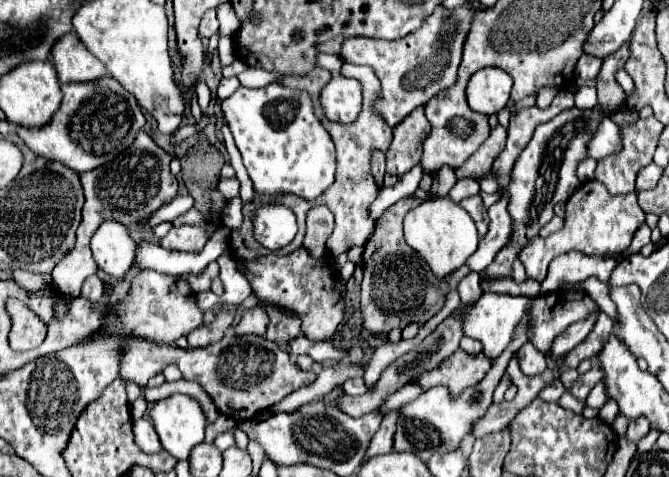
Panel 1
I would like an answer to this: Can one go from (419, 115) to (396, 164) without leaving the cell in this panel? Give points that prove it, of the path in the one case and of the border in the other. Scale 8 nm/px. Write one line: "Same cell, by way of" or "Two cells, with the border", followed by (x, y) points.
Same cell, by way of (409, 143)

